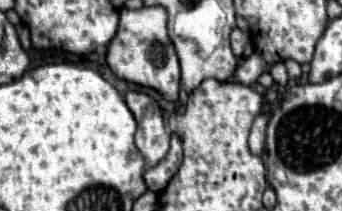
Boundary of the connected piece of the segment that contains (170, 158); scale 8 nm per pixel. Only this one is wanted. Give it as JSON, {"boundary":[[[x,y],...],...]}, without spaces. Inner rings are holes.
{"boundary":[[[171,134],[171,148],[169,154],[151,170],[145,172],[145,184],[149,186],[151,192],[159,192],[163,190],[163,186],[167,186],[167,182],[171,180],[171,176],[175,174],[175,170],[179,170],[179,162],[183,160],[183,148],[181,148],[181,138],[179,134]]]}

